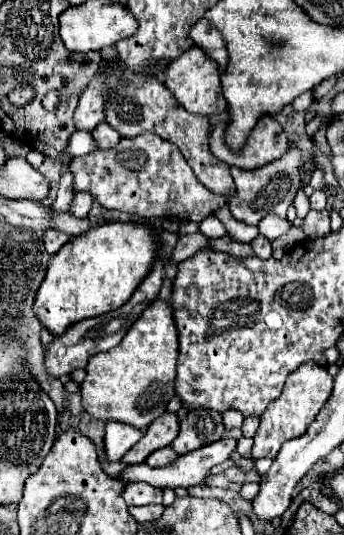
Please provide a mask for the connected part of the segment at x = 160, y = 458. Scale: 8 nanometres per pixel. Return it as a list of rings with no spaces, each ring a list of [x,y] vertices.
[[[162,447],[160,451],[154,451],[154,453],[146,459],[146,463],[148,463],[150,467],[166,467],[166,465],[172,463],[176,457],[178,457],[178,455],[176,455],[176,451],[172,451],[172,447]]]

